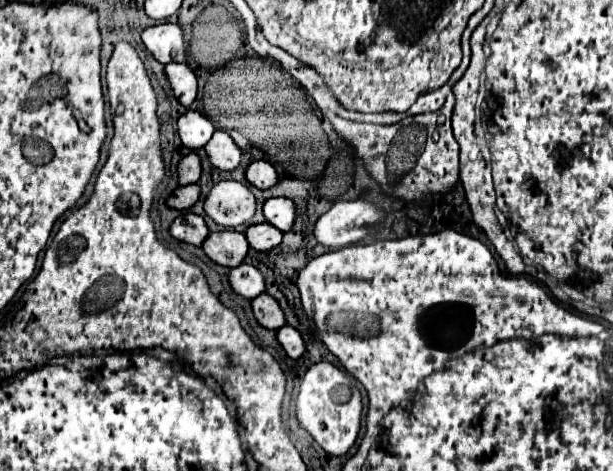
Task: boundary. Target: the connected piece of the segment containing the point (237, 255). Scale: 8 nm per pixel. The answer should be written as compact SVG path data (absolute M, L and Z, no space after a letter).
M221 230L221 232L209 234L205 238L205 242L201 244L201 248L215 264L235 268L247 256L249 244L247 244L243 232Z

